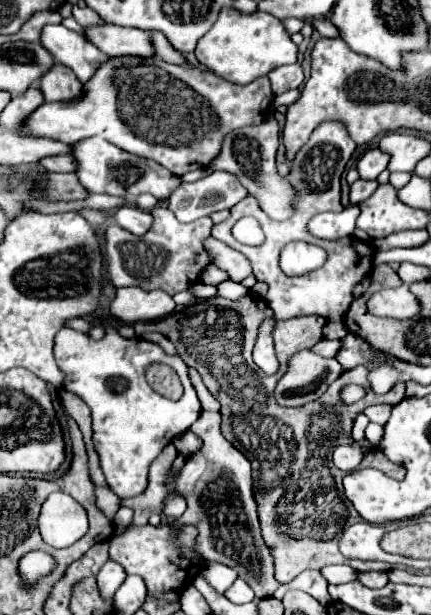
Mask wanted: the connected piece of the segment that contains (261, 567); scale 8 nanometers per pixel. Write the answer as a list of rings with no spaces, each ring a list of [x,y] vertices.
[[[209,411],[201,413],[201,417],[193,423],[191,431],[203,439],[203,447],[185,461],[175,481],[169,481],[169,477],[165,475],[161,487],[145,489],[137,509],[147,511],[147,515],[161,513],[163,495],[169,493],[169,487],[175,493],[183,495],[187,501],[187,511],[175,525],[195,525],[199,529],[199,537],[197,537],[199,553],[207,561],[225,563],[227,567],[235,569],[239,577],[247,581],[247,585],[255,591],[255,595],[265,599],[273,595],[279,583],[275,581],[273,575],[275,567],[271,559],[271,549],[263,543],[261,537],[257,503],[253,497],[251,463],[231,443],[223,439],[219,421],[221,421],[219,413],[209,413]]]

